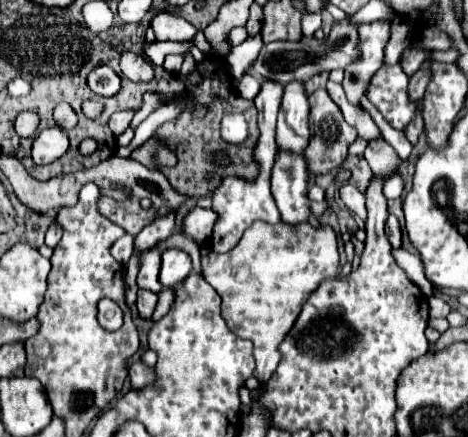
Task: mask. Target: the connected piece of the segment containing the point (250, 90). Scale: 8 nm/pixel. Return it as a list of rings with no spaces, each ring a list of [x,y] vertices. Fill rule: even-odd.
[[[246,73],[240,81],[238,81],[238,93],[244,97],[244,99],[254,99],[260,91],[260,79],[254,79],[254,75]]]

